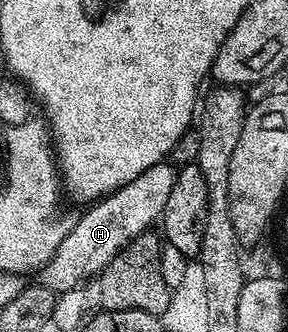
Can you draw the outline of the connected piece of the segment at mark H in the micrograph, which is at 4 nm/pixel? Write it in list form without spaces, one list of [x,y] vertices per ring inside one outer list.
[[[164,160],[148,167],[126,186],[90,205],[90,209],[75,226],[66,231],[55,254],[37,273],[37,284],[56,294],[62,294],[82,287],[83,282],[89,279],[96,279],[108,262],[113,261],[122,249],[160,219],[176,177],[177,168]]]

